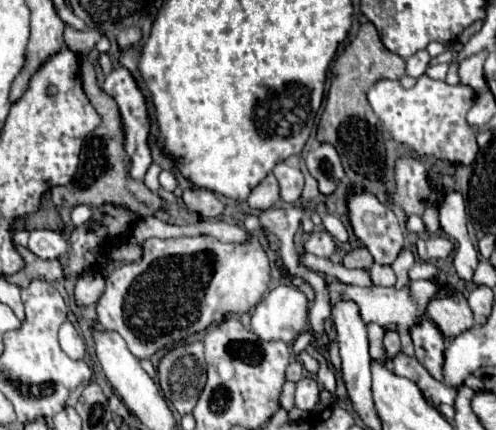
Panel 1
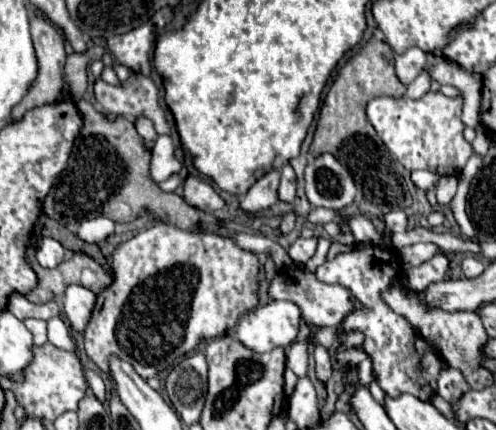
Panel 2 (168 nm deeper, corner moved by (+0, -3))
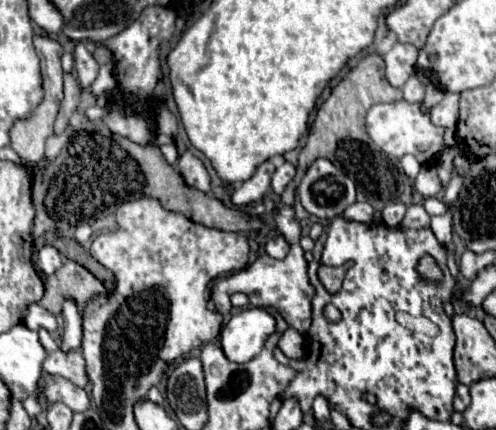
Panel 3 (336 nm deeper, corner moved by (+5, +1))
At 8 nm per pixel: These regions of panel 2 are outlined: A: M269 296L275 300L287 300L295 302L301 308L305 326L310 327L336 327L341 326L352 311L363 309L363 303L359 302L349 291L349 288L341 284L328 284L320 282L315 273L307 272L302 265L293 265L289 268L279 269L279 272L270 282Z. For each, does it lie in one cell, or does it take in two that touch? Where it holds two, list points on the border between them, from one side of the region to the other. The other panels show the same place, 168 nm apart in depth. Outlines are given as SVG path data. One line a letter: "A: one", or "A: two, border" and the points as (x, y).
A: one

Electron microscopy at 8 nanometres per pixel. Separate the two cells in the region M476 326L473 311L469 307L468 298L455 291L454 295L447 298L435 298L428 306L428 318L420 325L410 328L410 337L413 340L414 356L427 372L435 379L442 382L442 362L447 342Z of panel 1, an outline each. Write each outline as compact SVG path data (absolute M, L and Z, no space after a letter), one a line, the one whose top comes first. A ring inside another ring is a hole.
M457 291L450 297L430 301L428 318L431 318L447 342L476 326L468 298Z
M426 318L420 325L410 328L410 337L417 361L425 366L435 381L442 382L442 362L447 341L441 331L433 325L431 318Z

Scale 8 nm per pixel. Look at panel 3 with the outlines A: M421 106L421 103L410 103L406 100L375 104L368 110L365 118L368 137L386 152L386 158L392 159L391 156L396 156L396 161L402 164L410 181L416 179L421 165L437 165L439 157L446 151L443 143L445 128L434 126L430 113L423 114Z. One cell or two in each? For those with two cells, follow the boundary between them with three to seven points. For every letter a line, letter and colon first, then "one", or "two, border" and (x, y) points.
A: two, border (398, 160), (405, 153), (410, 153), (420, 165)

